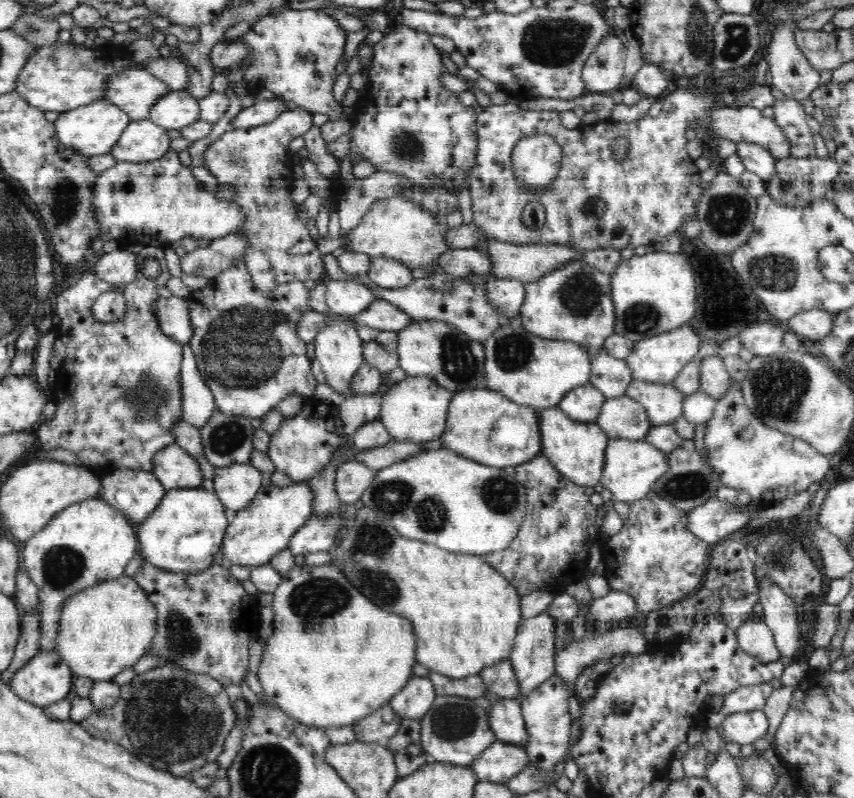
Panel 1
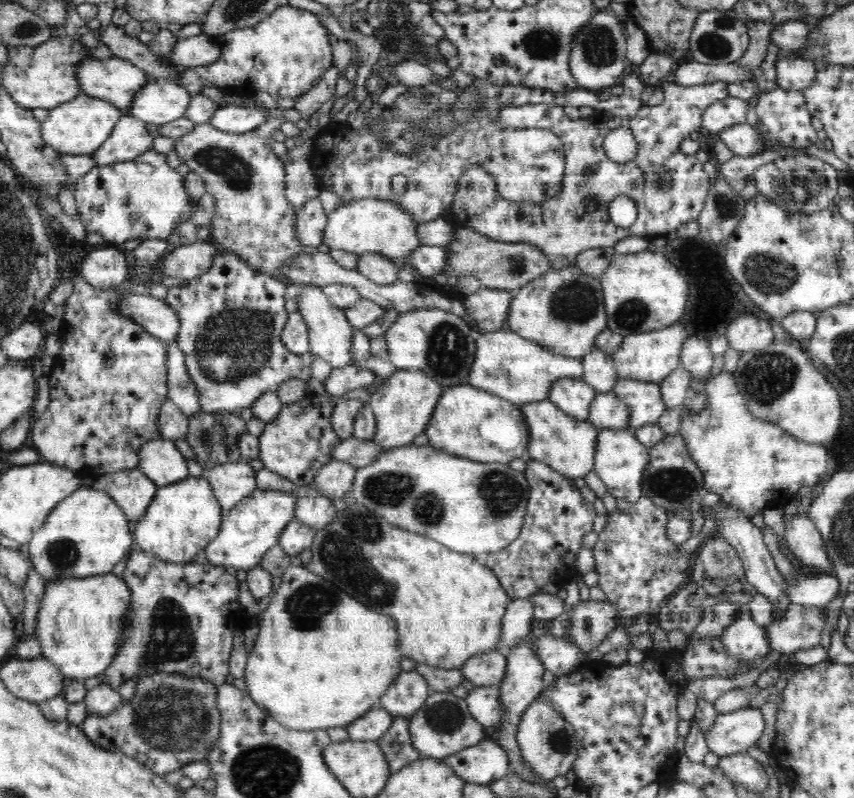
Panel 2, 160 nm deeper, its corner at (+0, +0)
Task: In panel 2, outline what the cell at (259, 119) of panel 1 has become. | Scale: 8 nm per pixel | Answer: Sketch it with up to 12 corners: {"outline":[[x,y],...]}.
{"outline":[[224,105],[209,120],[232,134],[255,130],[266,122],[264,105]]}

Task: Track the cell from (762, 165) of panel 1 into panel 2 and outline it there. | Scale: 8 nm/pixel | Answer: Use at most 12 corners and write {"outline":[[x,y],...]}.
{"outline":[[746,121],[723,128],[719,136],[736,155],[766,150]]}

